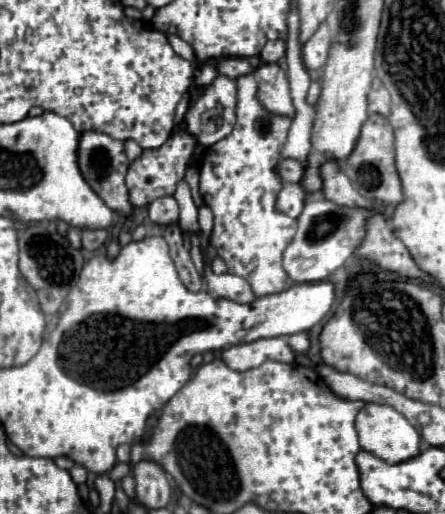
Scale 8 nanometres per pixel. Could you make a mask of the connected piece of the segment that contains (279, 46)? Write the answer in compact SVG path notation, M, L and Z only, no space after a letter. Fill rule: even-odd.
M276 39L276 41L268 41L260 53L262 61L266 63L276 63L280 57L284 57L286 53L286 43L282 39Z

